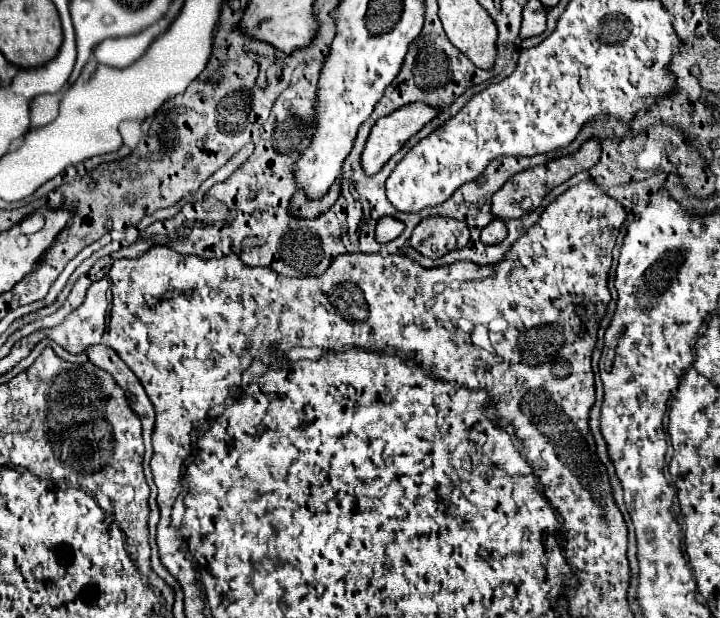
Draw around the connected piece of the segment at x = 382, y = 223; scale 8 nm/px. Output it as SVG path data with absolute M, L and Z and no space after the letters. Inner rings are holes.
M387 216L387 218L381 218L381 220L377 222L377 230L375 230L377 242L387 244L387 242L395 240L403 230L405 230L405 224L403 224L401 220L389 218L389 216Z

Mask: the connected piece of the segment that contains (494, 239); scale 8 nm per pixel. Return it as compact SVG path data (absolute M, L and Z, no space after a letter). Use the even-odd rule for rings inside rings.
M495 218L493 222L489 222L481 230L481 242L483 244L499 244L499 242L505 240L505 236L507 236L507 226L499 218Z

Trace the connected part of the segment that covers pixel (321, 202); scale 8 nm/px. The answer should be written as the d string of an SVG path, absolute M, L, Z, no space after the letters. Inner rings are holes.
M337 178L337 182L333 182L325 198L319 198L319 200L305 198L305 190L297 190L291 200L291 212L303 218L317 218L319 214L327 212L335 204L335 200L339 198L339 192L341 192L341 178Z

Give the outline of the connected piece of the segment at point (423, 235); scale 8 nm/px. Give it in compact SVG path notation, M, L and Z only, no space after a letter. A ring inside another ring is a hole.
M445 216L423 220L411 234L411 246L423 256L441 258L451 250L459 250L469 242L469 228L465 222Z

